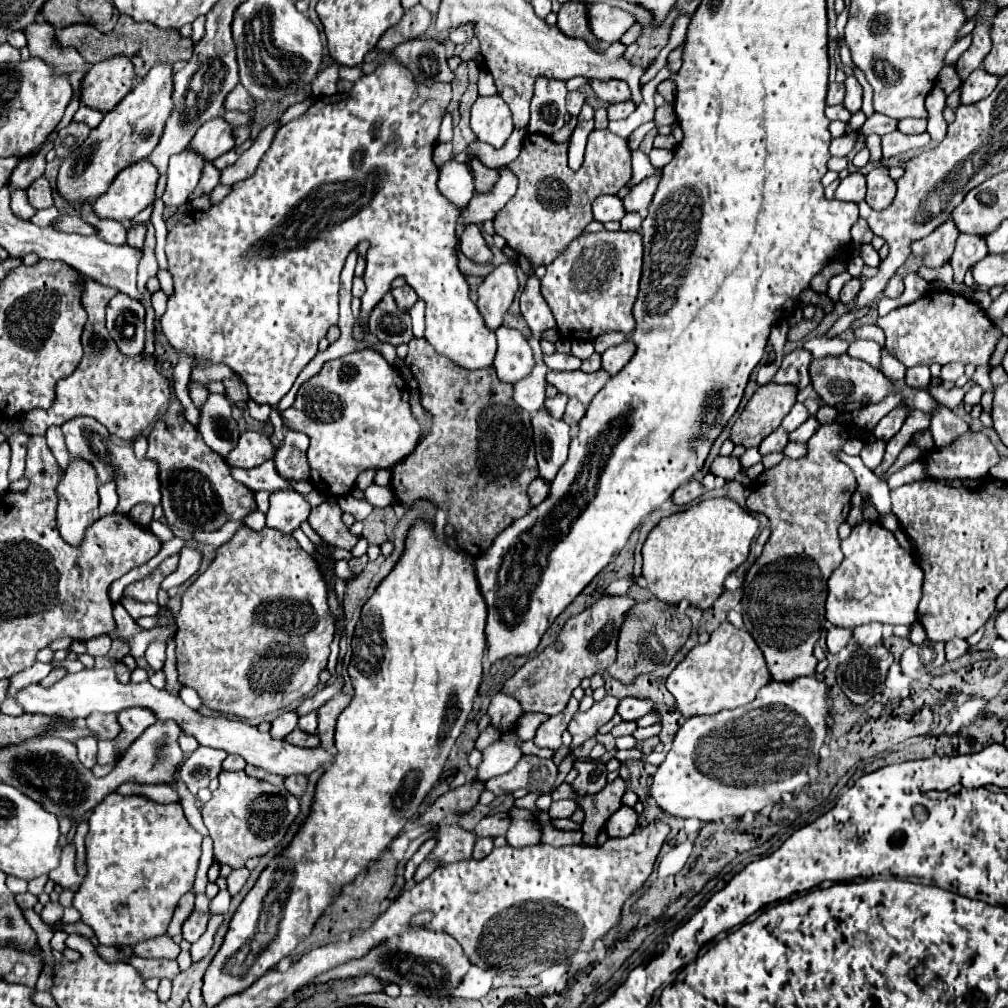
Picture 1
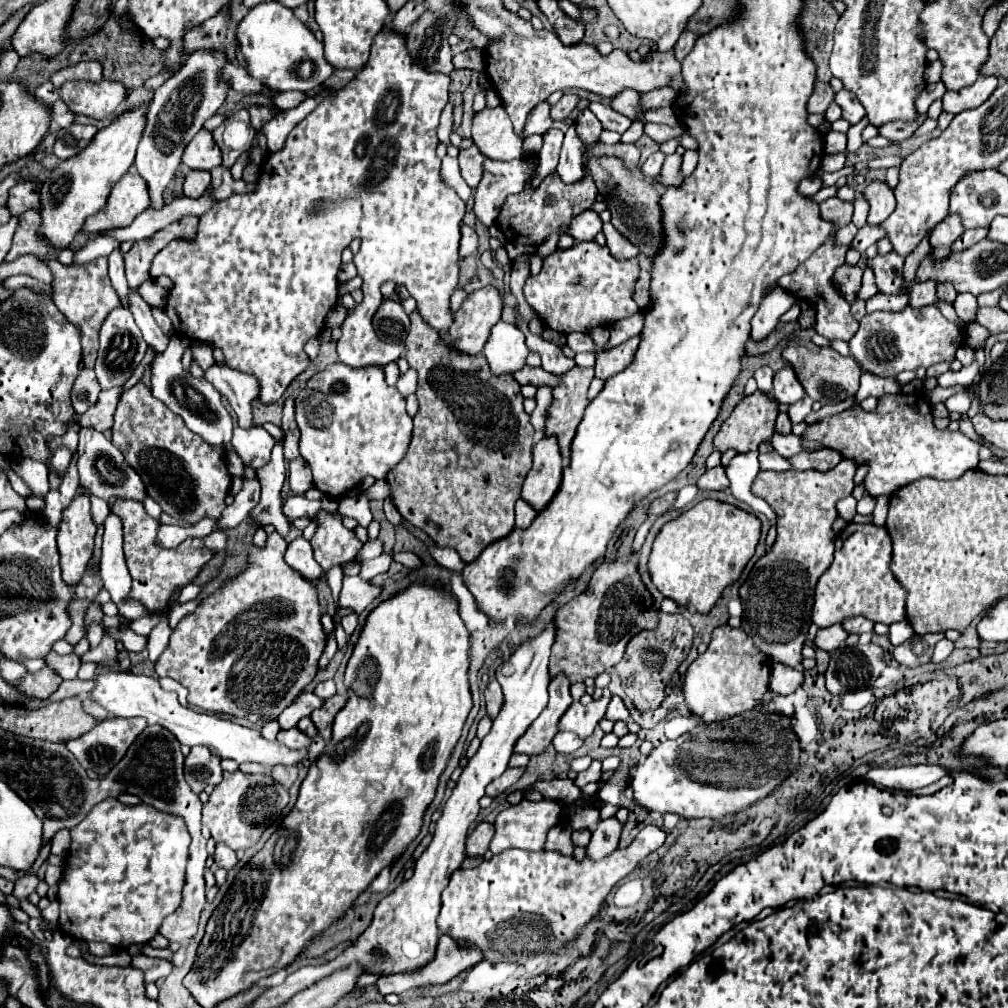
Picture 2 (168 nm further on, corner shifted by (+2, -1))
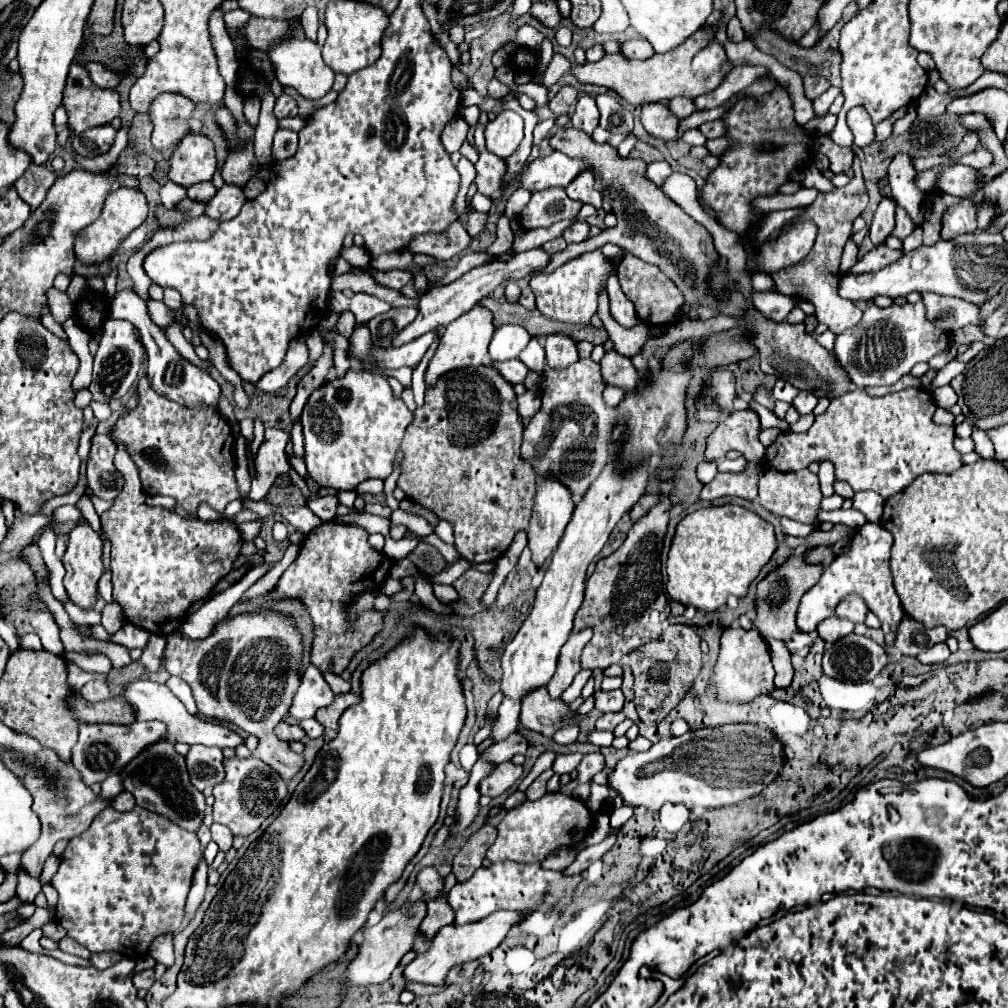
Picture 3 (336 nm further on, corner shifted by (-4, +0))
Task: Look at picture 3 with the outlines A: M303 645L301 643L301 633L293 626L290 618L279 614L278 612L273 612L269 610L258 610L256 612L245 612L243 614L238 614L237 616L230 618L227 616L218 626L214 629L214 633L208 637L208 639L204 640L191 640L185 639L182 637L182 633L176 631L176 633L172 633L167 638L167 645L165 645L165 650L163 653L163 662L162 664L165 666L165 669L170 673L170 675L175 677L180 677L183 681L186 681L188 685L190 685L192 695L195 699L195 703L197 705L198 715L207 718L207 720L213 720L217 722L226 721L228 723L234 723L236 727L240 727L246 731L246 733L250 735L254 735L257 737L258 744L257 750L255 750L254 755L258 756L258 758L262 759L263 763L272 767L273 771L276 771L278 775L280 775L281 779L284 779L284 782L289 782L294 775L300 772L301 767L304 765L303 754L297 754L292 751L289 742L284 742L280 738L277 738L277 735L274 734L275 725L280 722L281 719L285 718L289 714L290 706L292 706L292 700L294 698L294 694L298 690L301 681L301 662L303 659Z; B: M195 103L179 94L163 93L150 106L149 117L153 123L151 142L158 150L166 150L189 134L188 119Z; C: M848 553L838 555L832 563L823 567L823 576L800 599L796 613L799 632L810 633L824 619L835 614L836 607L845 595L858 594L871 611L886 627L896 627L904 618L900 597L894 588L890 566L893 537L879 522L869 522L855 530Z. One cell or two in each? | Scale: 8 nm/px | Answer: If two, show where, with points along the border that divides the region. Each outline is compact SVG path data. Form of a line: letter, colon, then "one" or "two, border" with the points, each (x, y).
A: one
B: one
C: one

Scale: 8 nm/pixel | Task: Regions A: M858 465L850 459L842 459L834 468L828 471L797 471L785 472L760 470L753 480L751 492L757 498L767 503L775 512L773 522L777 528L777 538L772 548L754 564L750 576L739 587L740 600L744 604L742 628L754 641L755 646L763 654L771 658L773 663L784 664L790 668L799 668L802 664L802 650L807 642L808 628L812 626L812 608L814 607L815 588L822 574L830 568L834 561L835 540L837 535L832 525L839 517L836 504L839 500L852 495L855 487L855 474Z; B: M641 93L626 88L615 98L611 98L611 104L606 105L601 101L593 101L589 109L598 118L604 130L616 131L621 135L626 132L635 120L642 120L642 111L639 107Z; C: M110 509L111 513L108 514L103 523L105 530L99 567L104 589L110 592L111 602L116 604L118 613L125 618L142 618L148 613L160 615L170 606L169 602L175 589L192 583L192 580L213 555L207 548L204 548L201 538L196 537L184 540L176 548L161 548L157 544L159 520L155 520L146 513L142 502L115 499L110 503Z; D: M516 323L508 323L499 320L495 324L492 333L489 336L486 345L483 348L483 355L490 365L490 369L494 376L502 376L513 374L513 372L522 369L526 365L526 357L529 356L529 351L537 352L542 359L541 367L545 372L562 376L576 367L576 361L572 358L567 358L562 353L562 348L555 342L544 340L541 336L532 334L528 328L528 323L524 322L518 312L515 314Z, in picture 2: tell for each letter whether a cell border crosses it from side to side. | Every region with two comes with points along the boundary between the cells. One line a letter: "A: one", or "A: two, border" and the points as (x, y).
A: one
B: two, border (609, 106), (621, 113), (633, 120)
C: two, border (111, 513), (115, 514), (122, 524), (122, 548), (131, 581), (129, 595), (149, 612)
D: two, border (516, 322), (517, 327), (524, 335), (525, 345), (529, 350)

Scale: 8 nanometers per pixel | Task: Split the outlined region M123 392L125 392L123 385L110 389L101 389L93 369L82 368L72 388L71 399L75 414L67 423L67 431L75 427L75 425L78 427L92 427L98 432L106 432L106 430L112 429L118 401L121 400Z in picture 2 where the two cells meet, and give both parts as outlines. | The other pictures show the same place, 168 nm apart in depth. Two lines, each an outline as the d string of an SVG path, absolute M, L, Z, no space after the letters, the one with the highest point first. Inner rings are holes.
M82 368L71 393L75 414L83 414L90 406L96 404L99 392L101 392L100 383L96 379L93 369Z
M117 386L110 389L101 389L96 404L90 406L83 414L74 414L67 423L67 431L77 425L78 427L92 427L98 432L106 432L112 429L114 416L121 400L124 386Z

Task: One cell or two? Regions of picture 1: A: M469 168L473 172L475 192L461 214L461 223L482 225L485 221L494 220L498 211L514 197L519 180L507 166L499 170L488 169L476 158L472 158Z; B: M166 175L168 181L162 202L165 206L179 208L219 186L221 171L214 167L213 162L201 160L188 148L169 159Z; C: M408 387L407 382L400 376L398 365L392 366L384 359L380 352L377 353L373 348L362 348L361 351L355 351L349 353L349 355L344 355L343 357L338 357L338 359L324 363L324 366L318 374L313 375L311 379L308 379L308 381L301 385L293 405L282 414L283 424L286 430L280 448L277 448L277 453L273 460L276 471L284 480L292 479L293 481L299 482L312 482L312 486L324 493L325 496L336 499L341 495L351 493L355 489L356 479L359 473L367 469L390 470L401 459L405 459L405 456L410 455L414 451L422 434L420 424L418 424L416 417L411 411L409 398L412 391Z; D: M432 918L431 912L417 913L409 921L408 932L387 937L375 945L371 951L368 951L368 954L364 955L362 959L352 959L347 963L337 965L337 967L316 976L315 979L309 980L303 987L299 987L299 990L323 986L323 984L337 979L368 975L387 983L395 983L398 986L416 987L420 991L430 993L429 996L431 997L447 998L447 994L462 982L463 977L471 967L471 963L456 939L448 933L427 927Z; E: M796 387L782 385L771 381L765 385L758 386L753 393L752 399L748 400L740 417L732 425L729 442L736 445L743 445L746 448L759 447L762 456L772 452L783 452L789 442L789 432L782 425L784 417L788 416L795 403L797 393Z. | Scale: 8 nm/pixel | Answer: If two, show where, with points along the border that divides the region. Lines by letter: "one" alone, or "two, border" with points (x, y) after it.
A: two, border (498, 170), (495, 182), (488, 190), (475, 192)
B: two, border (205, 162), (198, 176), (197, 184), (189, 195), (189, 199)
C: two, border (286, 429), (303, 432), (308, 438), (306, 459), (309, 481)
D: one
E: two, border (781, 424), (769, 434), (759, 446)

